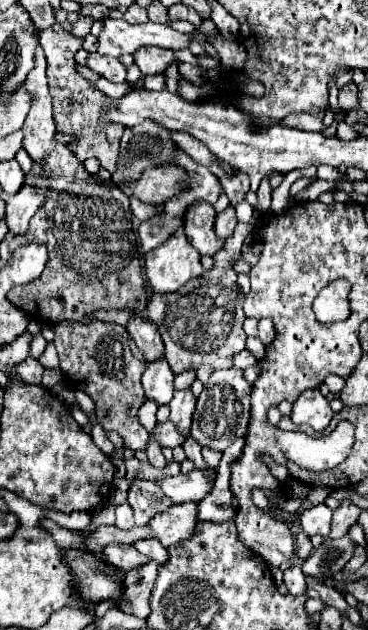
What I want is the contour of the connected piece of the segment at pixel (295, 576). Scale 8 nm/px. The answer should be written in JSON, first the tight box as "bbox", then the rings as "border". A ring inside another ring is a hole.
{"bbox":[284,565,306,595],"border":[[[292,565],[284,571],[284,585],[288,587],[290,595],[302,595],[306,589],[306,579],[302,579],[300,565]]]}

